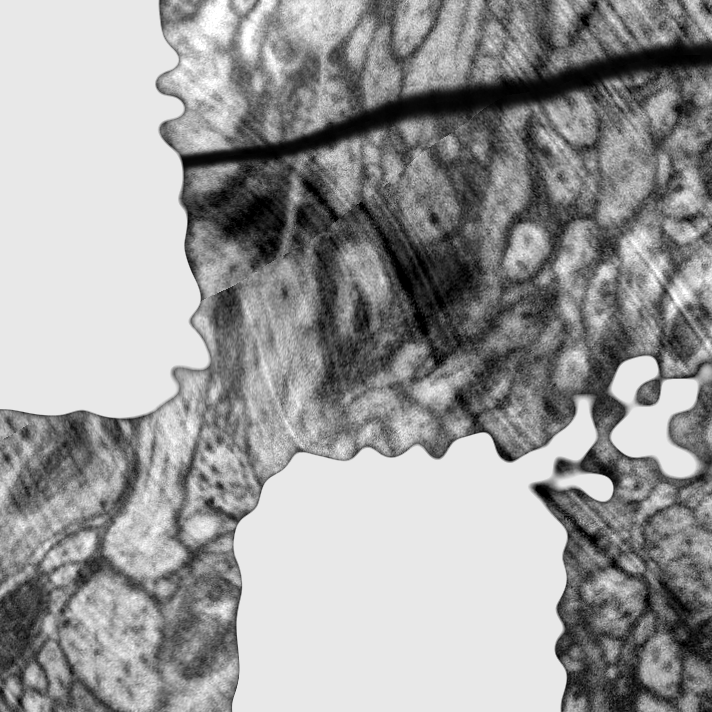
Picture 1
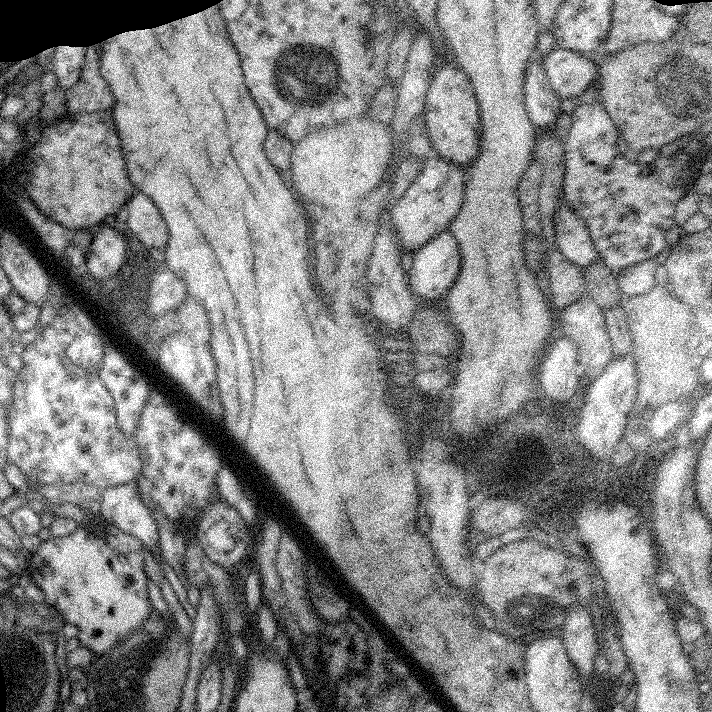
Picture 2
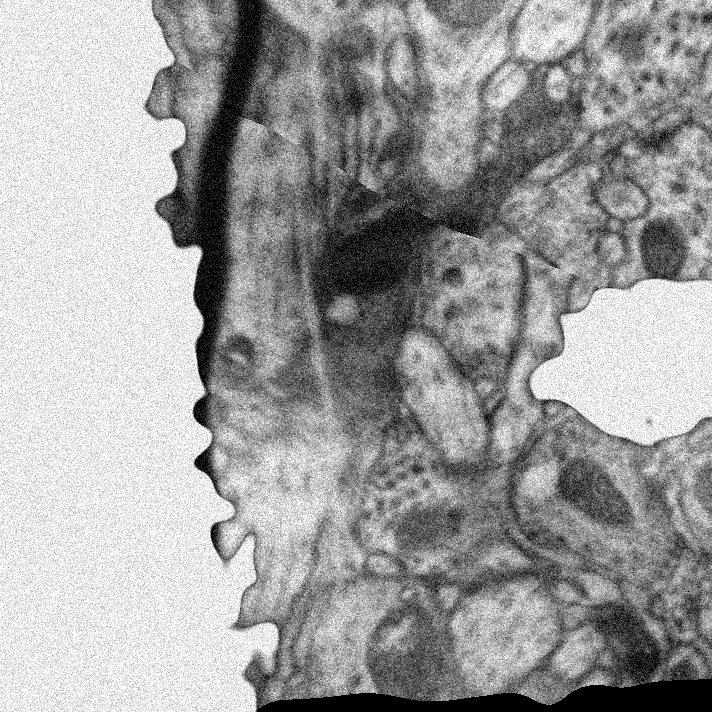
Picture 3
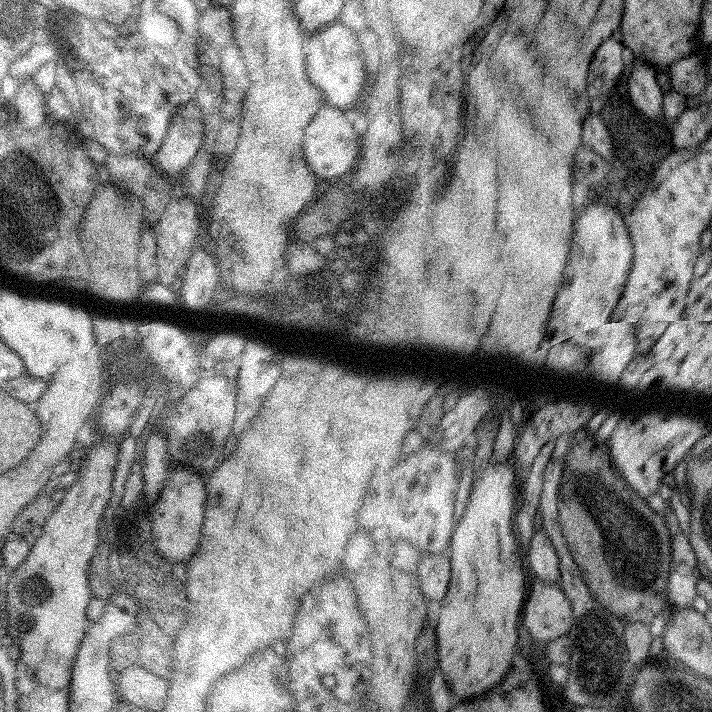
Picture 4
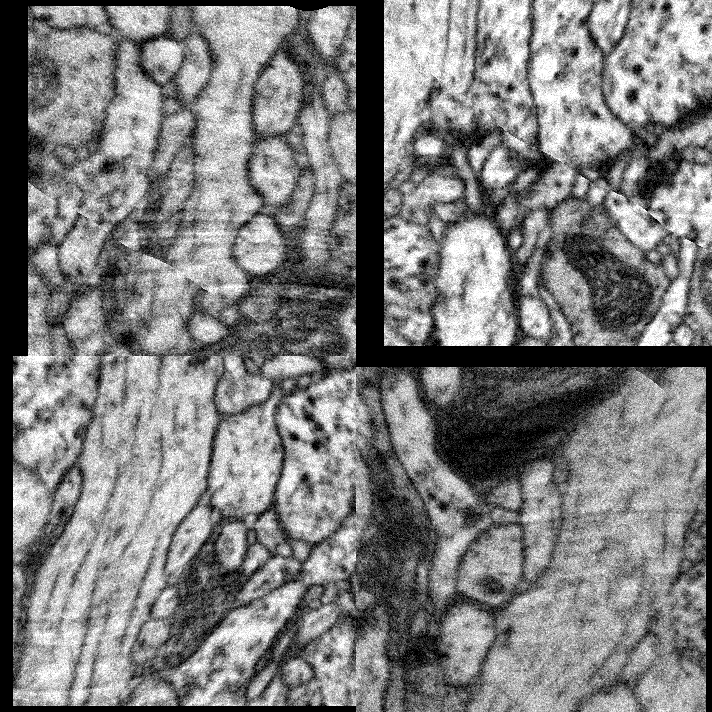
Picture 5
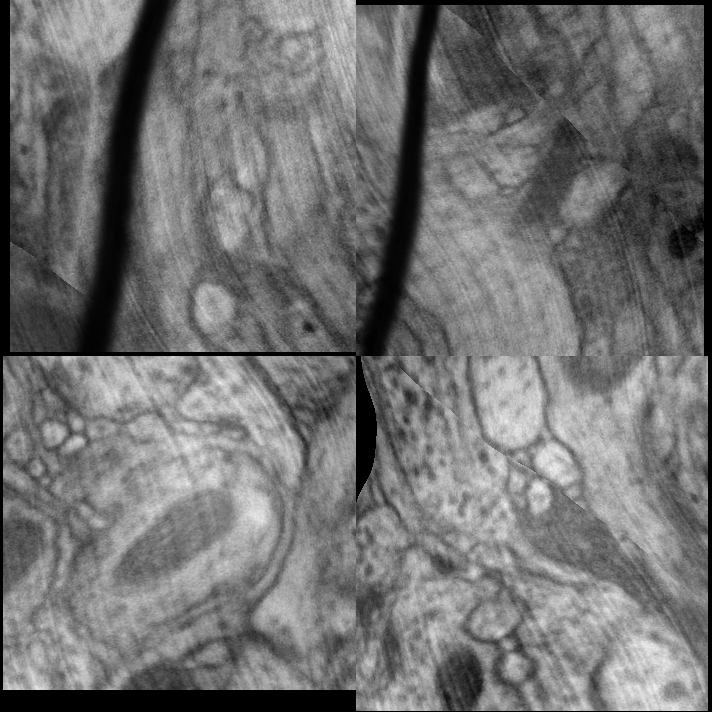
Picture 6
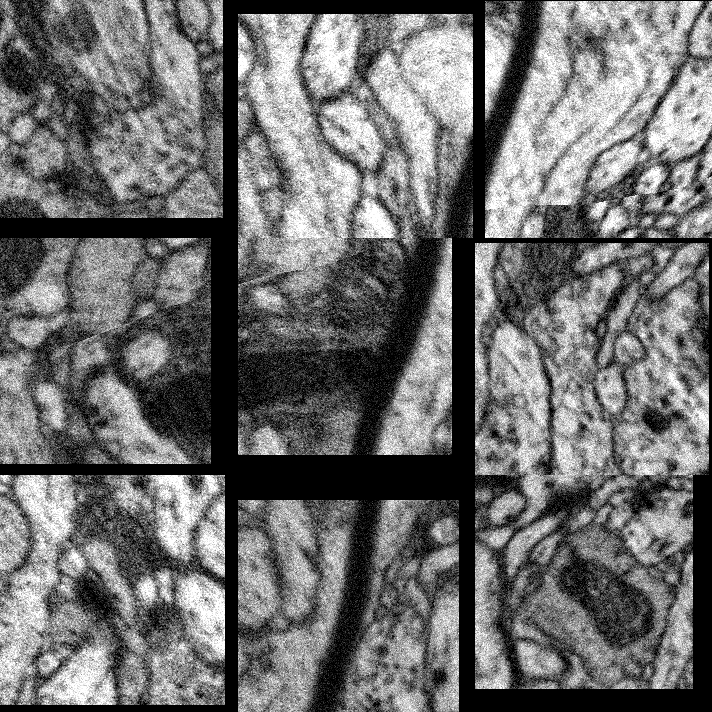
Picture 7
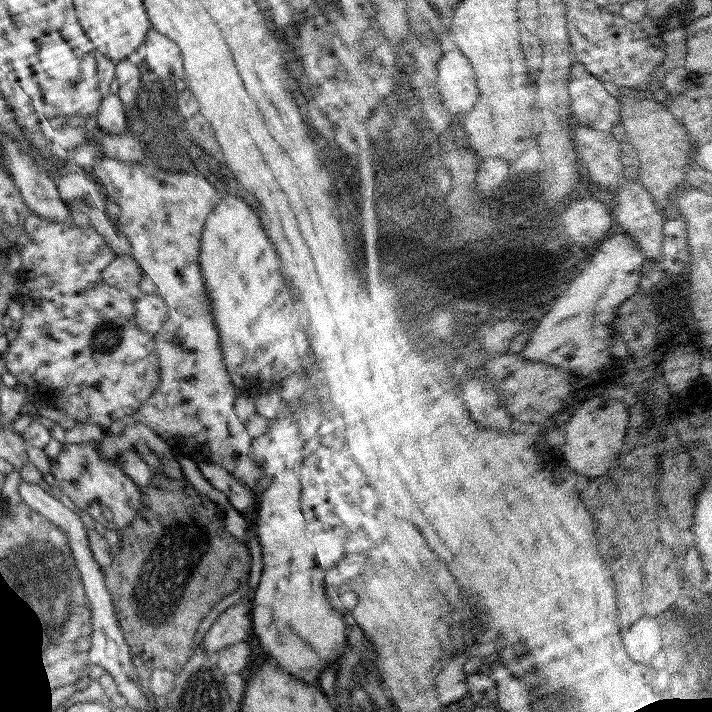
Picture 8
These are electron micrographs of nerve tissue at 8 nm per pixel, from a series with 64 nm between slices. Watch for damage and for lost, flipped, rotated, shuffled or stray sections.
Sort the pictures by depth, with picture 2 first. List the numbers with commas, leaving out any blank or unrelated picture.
2, 4, 5, 7, 8, 1, 6, 3

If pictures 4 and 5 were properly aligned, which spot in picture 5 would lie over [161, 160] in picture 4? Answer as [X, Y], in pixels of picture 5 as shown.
[68, 252]

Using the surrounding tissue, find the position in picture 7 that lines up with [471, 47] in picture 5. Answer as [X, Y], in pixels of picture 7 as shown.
[481, 388]

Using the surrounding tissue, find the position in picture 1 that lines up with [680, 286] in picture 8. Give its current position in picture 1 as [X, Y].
[591, 346]

